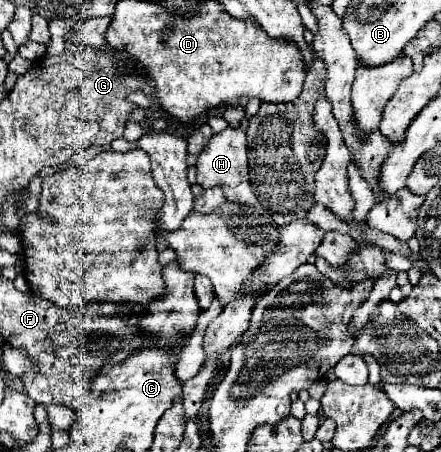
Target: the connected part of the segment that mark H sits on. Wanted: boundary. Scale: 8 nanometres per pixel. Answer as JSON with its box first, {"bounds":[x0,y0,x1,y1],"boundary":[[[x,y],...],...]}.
{"bounds":[197,126,271,222],"boundary":[[[239,126],[239,128],[225,128],[221,134],[215,134],[205,150],[199,154],[197,158],[197,184],[203,188],[213,188],[213,186],[221,186],[227,200],[235,202],[235,204],[247,204],[251,208],[257,208],[259,216],[265,216],[267,222],[271,222],[271,214],[259,204],[253,188],[251,188],[251,180],[249,180],[249,158],[247,158],[247,132]]]}

